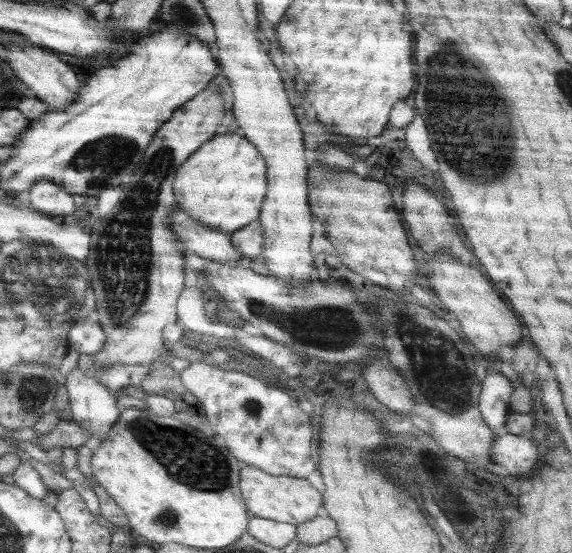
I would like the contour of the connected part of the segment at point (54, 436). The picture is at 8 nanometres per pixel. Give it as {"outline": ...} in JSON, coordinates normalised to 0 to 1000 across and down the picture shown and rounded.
{"outline":[[[114,756],[86,785],[66,788],[63,807],[79,816],[103,808],[135,814],[149,805],[152,796],[156,796],[156,783],[149,783],[128,759]]]}

